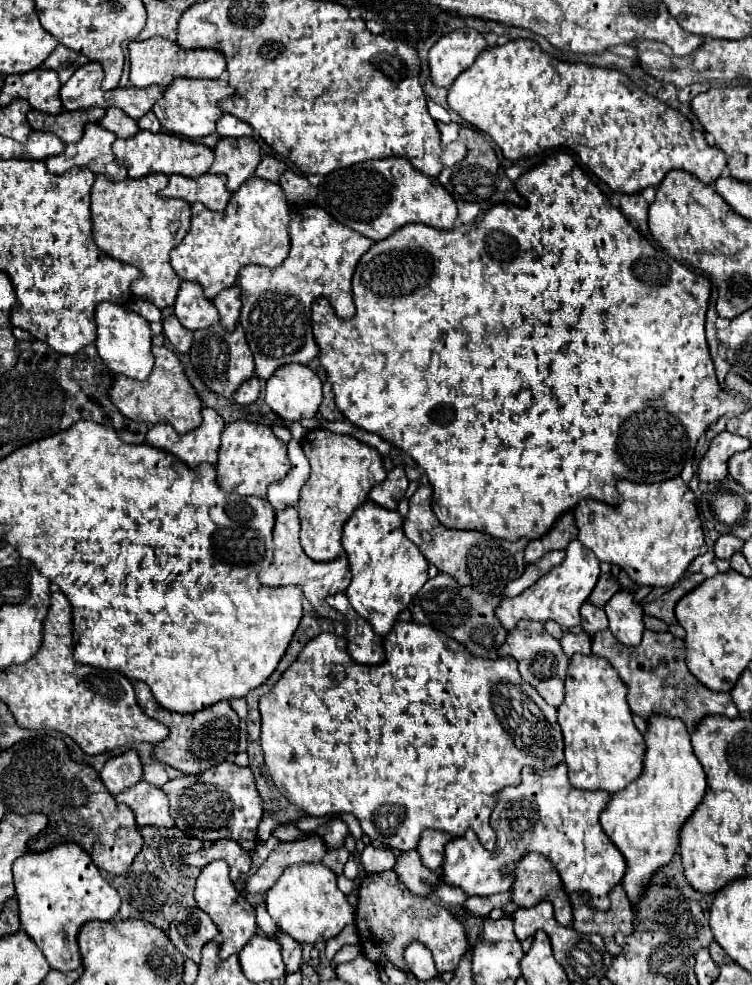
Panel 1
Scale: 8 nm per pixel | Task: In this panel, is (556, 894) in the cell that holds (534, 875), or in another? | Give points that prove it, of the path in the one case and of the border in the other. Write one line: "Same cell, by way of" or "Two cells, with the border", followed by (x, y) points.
Same cell, by way of (544, 885)

